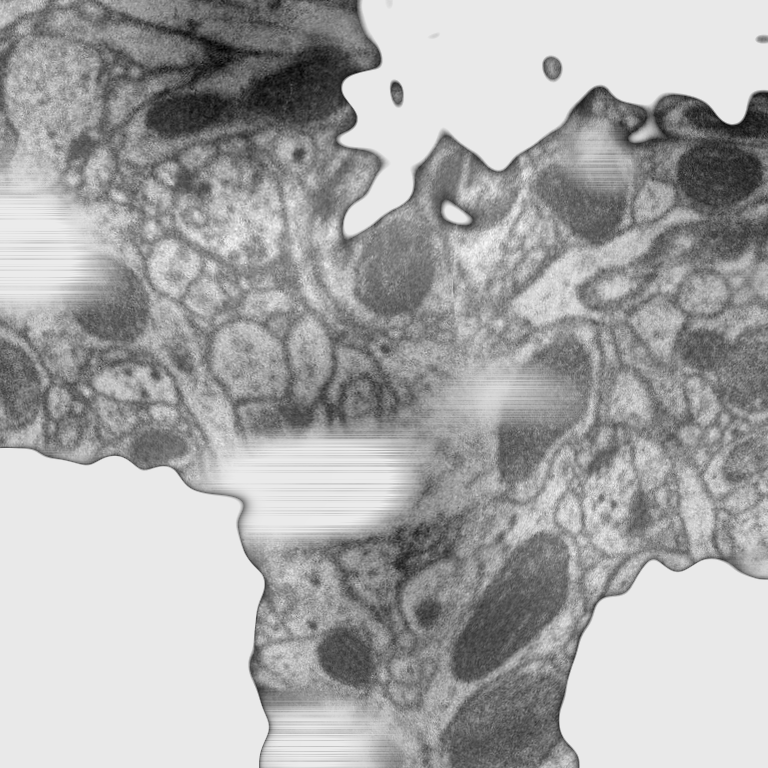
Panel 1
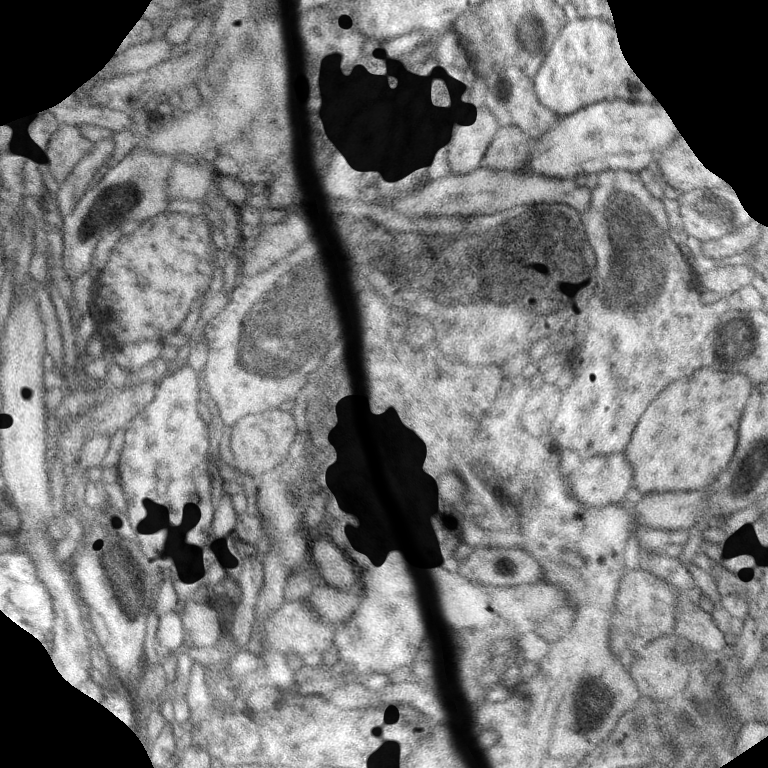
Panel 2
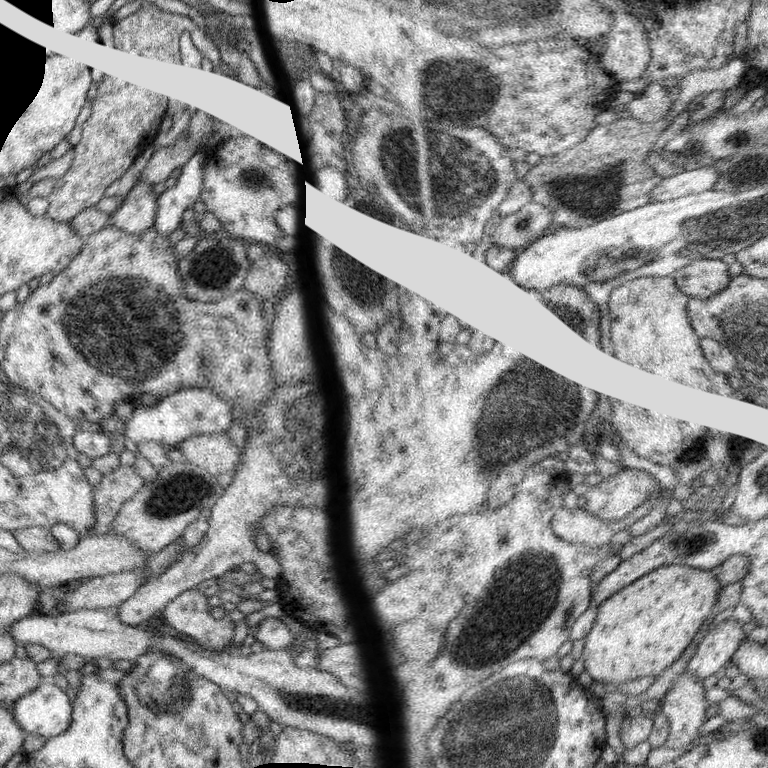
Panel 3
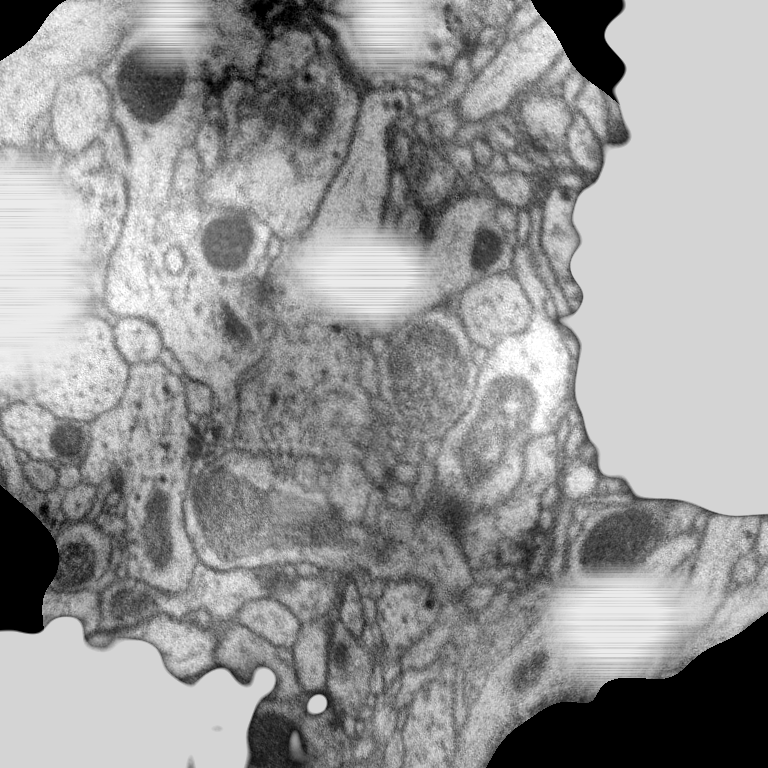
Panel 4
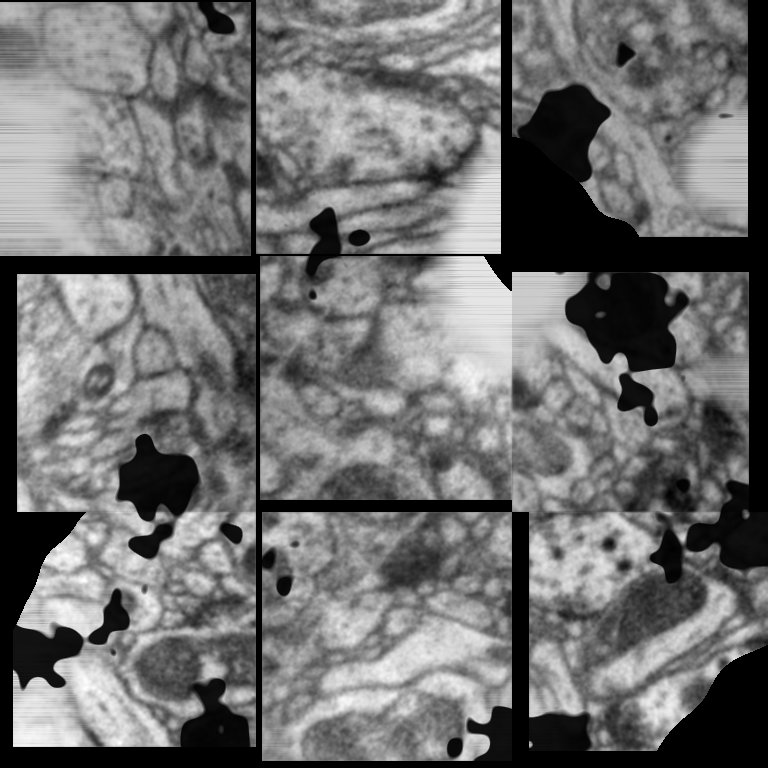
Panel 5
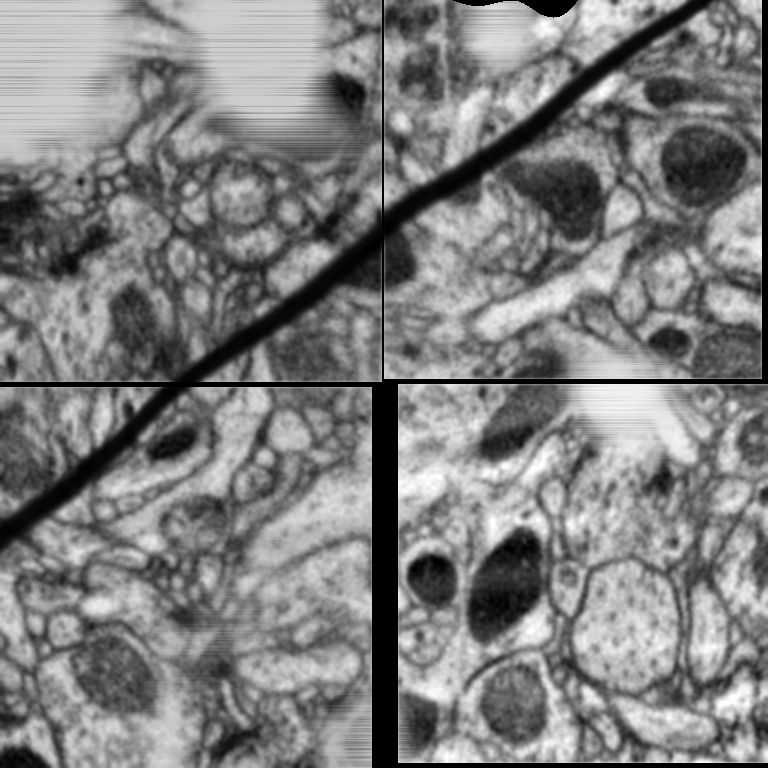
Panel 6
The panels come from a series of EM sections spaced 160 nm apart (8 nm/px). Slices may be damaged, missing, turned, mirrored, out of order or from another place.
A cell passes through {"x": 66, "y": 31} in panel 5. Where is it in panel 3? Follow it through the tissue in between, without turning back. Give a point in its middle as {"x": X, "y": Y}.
{"x": 649, "y": 626}

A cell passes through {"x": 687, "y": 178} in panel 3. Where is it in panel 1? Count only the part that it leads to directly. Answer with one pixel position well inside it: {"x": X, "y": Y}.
{"x": 655, "y": 198}

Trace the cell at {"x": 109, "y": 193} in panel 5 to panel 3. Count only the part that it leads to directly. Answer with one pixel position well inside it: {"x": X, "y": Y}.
{"x": 574, "y": 525}

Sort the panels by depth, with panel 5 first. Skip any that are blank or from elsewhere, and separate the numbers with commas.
5, 2, 4, 6, 1, 3

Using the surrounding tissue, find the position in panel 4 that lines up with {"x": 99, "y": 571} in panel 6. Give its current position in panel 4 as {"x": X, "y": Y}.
{"x": 450, "y": 65}

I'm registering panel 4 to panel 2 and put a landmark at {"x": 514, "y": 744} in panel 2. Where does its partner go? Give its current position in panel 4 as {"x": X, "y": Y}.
{"x": 221, "y": 18}

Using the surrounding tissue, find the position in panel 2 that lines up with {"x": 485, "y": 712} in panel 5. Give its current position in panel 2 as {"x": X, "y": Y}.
{"x": 269, "y": 406}

